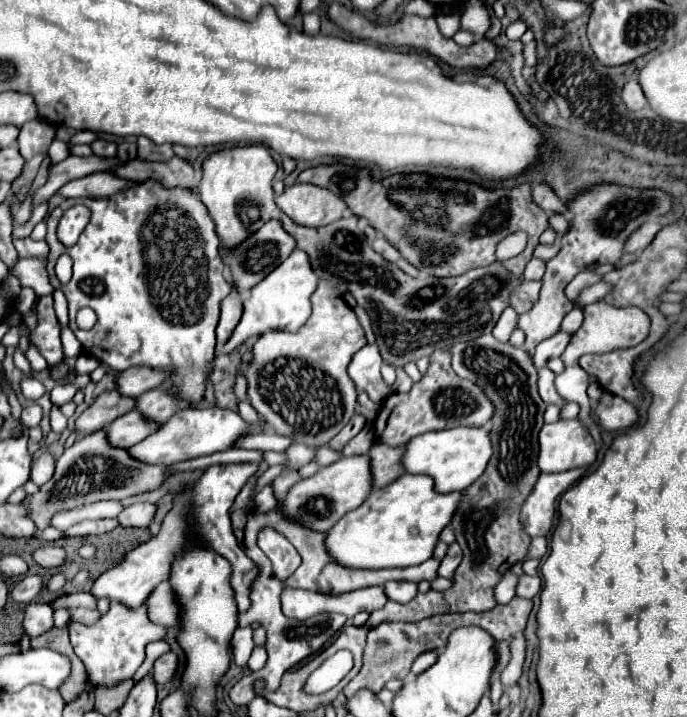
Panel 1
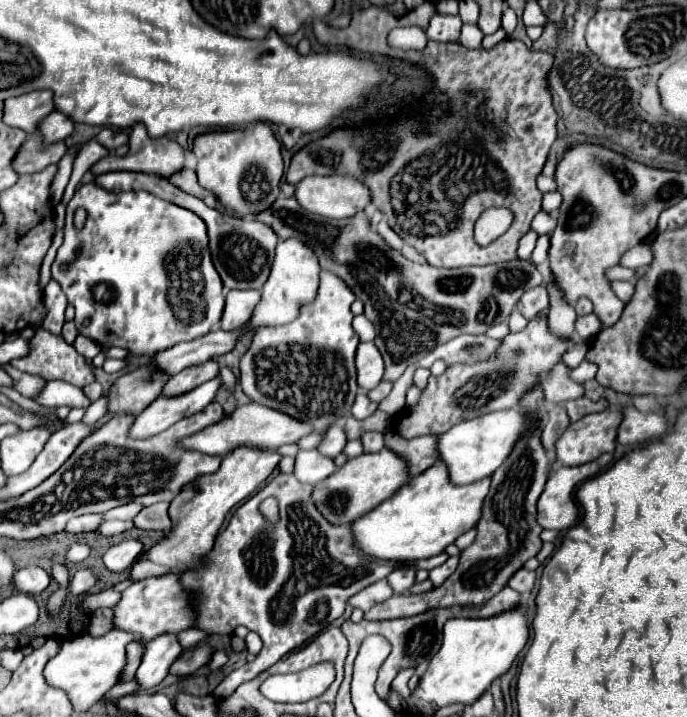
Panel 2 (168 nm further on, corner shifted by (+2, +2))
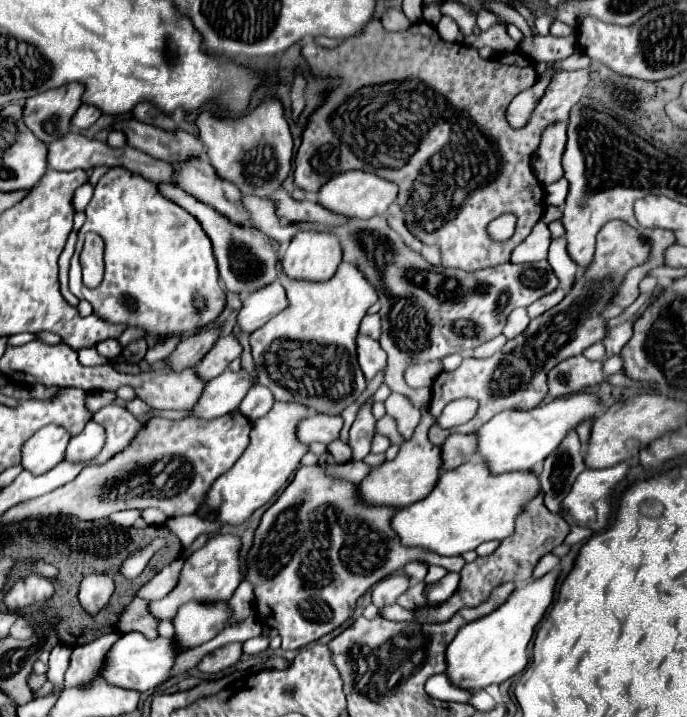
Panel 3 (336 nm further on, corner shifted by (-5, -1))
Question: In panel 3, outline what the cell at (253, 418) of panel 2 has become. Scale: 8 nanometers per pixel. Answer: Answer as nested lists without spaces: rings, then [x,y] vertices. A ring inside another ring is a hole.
[[[312,414],[306,416],[300,426],[296,428],[296,438],[302,444],[312,444],[312,442],[332,442],[338,438],[338,432],[342,428],[342,418],[340,416],[324,416],[324,414]]]

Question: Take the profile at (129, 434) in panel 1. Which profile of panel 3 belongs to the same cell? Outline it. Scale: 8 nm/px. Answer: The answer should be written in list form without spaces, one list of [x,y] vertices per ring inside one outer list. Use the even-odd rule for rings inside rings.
[[[226,370],[204,386],[204,396],[200,396],[196,408],[190,410],[190,414],[194,418],[204,418],[204,420],[224,416],[240,406],[250,386],[252,386],[250,374],[246,374],[244,370],[240,372]]]

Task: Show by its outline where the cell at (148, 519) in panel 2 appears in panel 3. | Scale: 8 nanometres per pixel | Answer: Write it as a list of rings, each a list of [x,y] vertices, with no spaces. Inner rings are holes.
[[[194,514],[168,518],[168,520],[164,522],[164,526],[166,526],[172,534],[176,534],[176,536],[184,542],[184,546],[188,546],[196,536],[204,534],[206,530],[214,530],[214,524],[212,524],[212,522],[202,520],[202,518],[194,516]]]

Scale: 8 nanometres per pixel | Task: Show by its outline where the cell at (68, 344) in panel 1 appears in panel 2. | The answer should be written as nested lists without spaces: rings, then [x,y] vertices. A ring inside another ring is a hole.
[[[83,335],[77,337],[77,341],[75,341],[75,349],[77,349],[77,353],[81,353],[87,361],[91,361],[91,359],[101,351],[101,347],[99,347],[93,339],[83,337]]]

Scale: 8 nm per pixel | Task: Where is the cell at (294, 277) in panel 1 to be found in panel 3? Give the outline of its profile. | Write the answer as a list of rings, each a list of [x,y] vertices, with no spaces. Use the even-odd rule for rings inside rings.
[[[300,232],[290,240],[282,272],[292,280],[330,280],[342,262],[342,248],[330,232]]]

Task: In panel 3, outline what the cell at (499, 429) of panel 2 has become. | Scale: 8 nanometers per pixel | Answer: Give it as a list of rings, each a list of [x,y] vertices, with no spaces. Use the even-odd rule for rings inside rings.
[[[580,392],[566,398],[556,398],[548,404],[540,404],[532,410],[504,410],[488,420],[476,434],[476,460],[488,464],[490,472],[516,472],[516,470],[530,470],[536,468],[544,458],[558,448],[562,438],[568,430],[576,428],[582,420],[592,418],[600,412],[600,402],[596,396]]]

